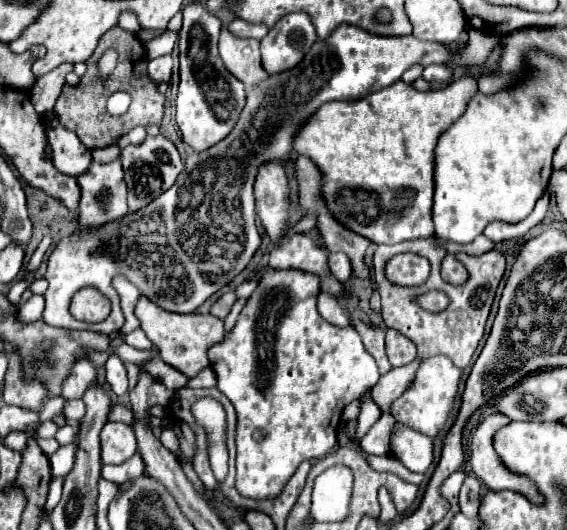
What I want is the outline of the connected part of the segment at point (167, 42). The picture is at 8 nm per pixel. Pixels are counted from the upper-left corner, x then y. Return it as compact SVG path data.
M166 30L160 38L152 40L152 42L146 42L146 50L148 50L148 58L158 58L164 56L164 54L170 54L173 51L174 44L176 44L176 38L178 38L178 32L172 32L172 30Z

